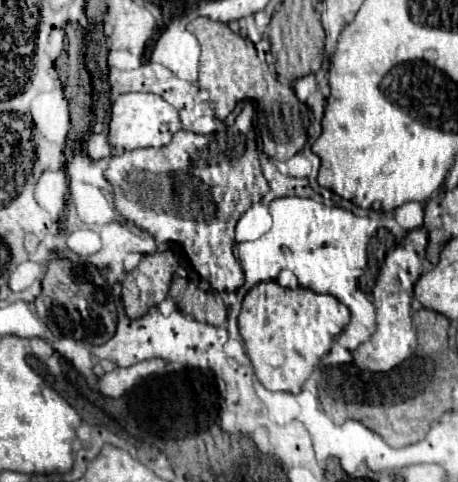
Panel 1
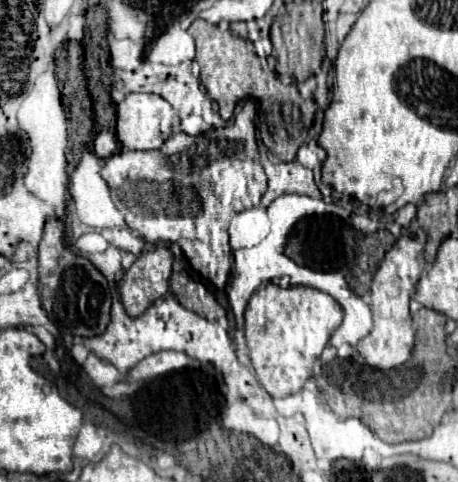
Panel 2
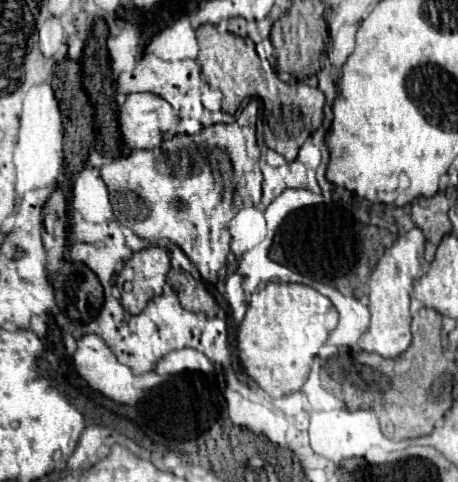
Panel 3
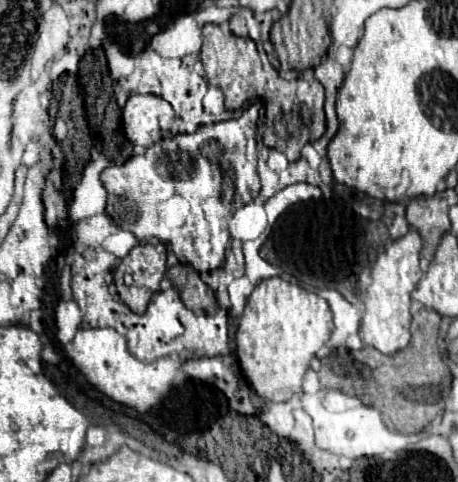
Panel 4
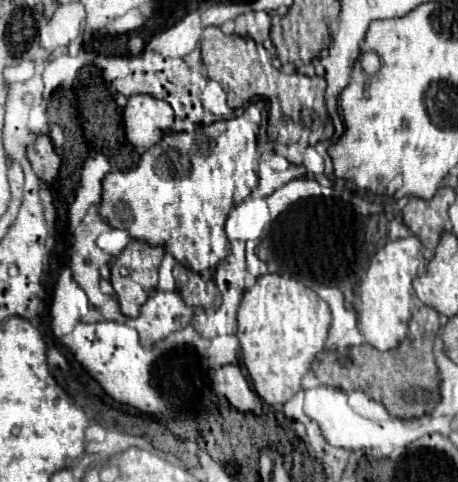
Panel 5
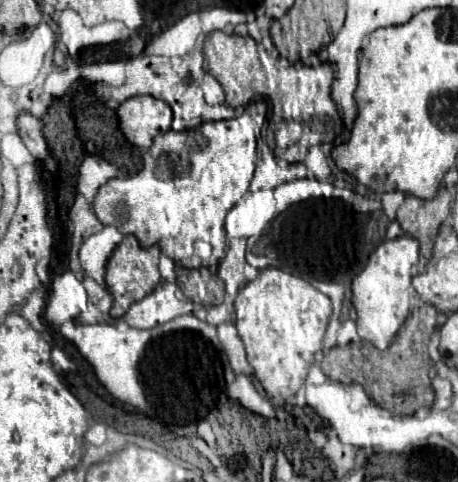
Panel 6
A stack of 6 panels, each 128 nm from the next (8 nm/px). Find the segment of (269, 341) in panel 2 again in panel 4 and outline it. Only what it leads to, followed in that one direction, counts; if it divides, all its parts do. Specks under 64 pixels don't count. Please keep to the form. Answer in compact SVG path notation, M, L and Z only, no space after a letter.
M278 276L266 278L254 288L254 292L246 302L244 312L240 314L240 324L236 332L236 346L238 346L236 354L240 368L246 380L252 384L252 388L258 392L258 396L270 402L286 402L290 400L292 394L300 392L304 374L310 368L310 360L316 356L316 350L320 350L328 342L330 332L332 332L332 312L326 300Z

